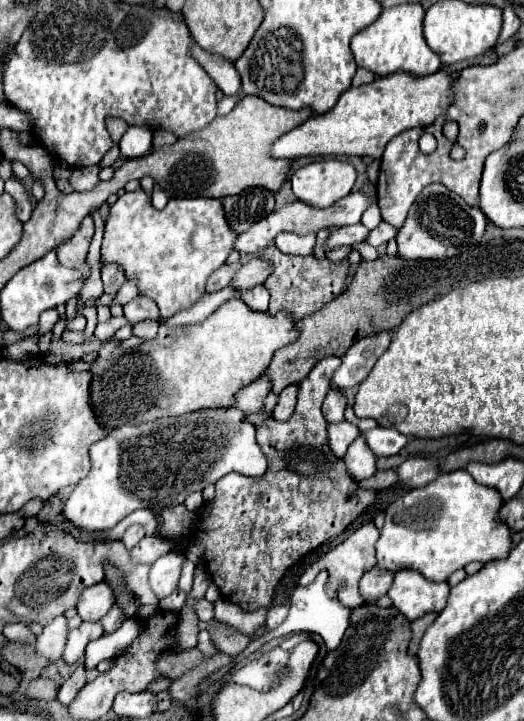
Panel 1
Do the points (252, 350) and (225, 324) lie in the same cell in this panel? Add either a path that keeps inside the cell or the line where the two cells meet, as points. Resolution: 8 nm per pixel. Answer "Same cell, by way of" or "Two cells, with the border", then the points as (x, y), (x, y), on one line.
Same cell, by way of (235, 341)

